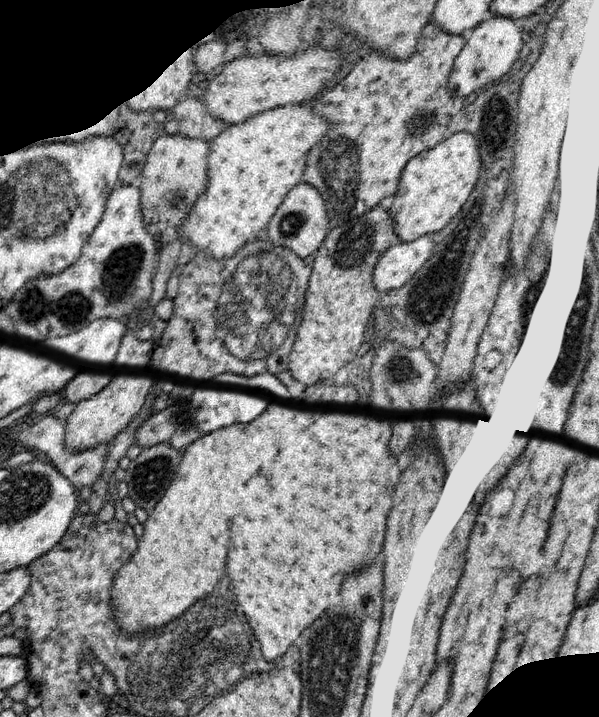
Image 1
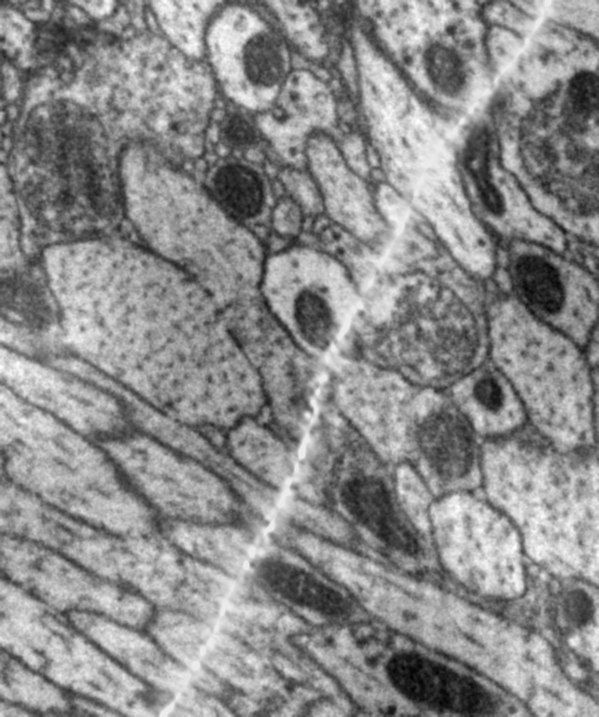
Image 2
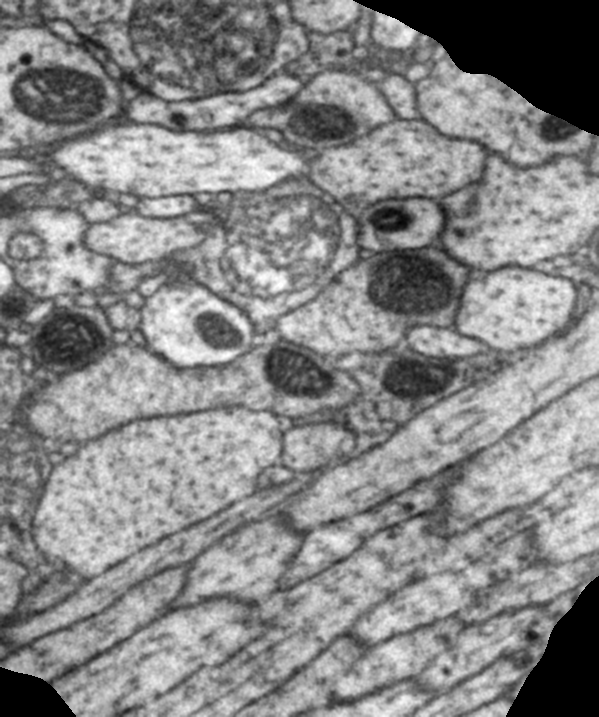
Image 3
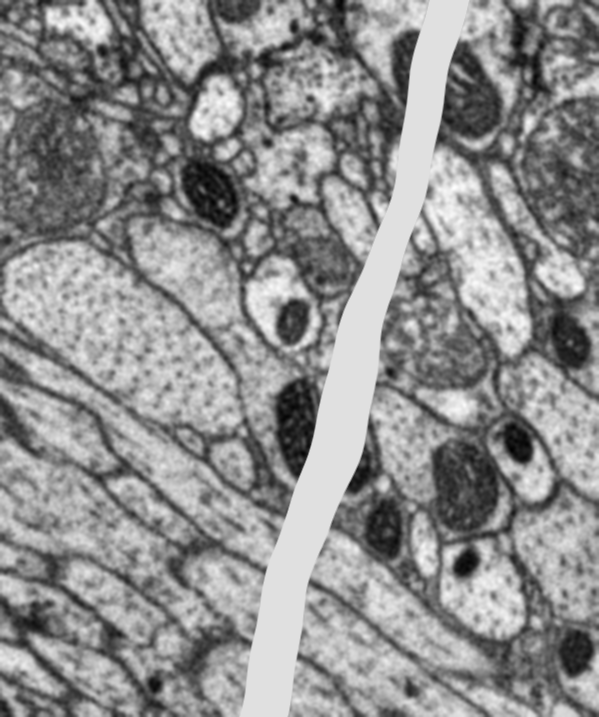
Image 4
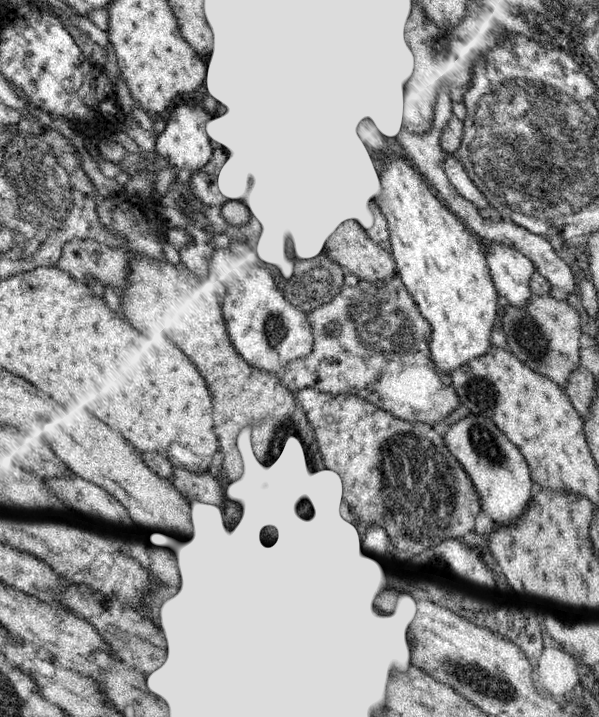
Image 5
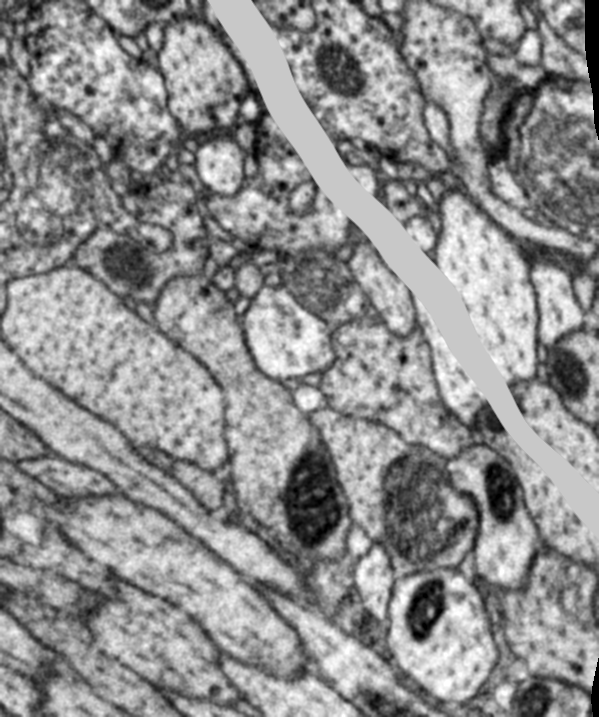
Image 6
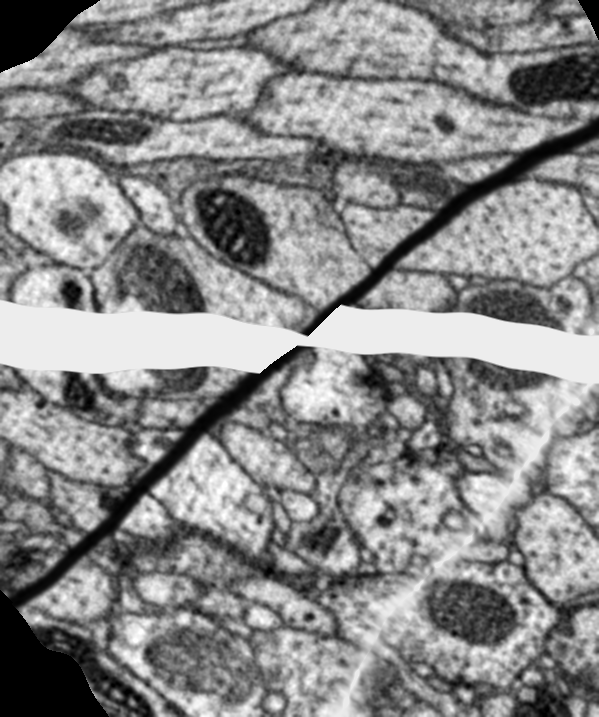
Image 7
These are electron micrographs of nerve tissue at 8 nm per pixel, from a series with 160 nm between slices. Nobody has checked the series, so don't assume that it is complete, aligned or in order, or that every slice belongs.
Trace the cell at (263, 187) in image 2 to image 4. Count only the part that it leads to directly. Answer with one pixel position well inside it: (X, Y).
(211, 192)

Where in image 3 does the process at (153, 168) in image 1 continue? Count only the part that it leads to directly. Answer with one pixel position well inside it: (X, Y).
(331, 109)

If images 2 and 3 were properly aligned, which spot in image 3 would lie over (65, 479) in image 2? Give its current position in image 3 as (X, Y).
(238, 619)

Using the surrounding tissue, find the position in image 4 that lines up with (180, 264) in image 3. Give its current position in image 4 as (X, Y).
(338, 250)

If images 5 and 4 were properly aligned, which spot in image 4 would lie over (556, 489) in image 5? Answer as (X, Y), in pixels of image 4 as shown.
(585, 513)

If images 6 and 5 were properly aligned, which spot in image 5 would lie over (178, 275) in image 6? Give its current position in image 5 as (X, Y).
(150, 281)

